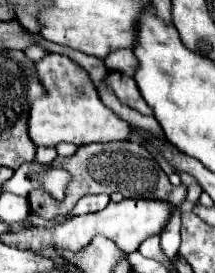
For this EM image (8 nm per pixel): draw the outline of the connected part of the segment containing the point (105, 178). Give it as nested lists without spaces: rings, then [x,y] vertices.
[[[111,141],[111,143],[89,143],[77,147],[75,155],[71,157],[59,157],[51,163],[53,167],[65,169],[71,175],[71,181],[67,185],[67,195],[63,201],[55,201],[47,191],[31,191],[29,193],[29,205],[31,213],[45,217],[45,219],[55,219],[57,215],[65,215],[67,211],[73,209],[73,205],[83,197],[91,193],[113,193],[119,191],[123,197],[133,197],[133,199],[163,199],[173,205],[179,205],[187,189],[185,185],[171,185],[169,177],[163,173],[159,163],[149,155],[149,151],[139,143],[139,141]]]

